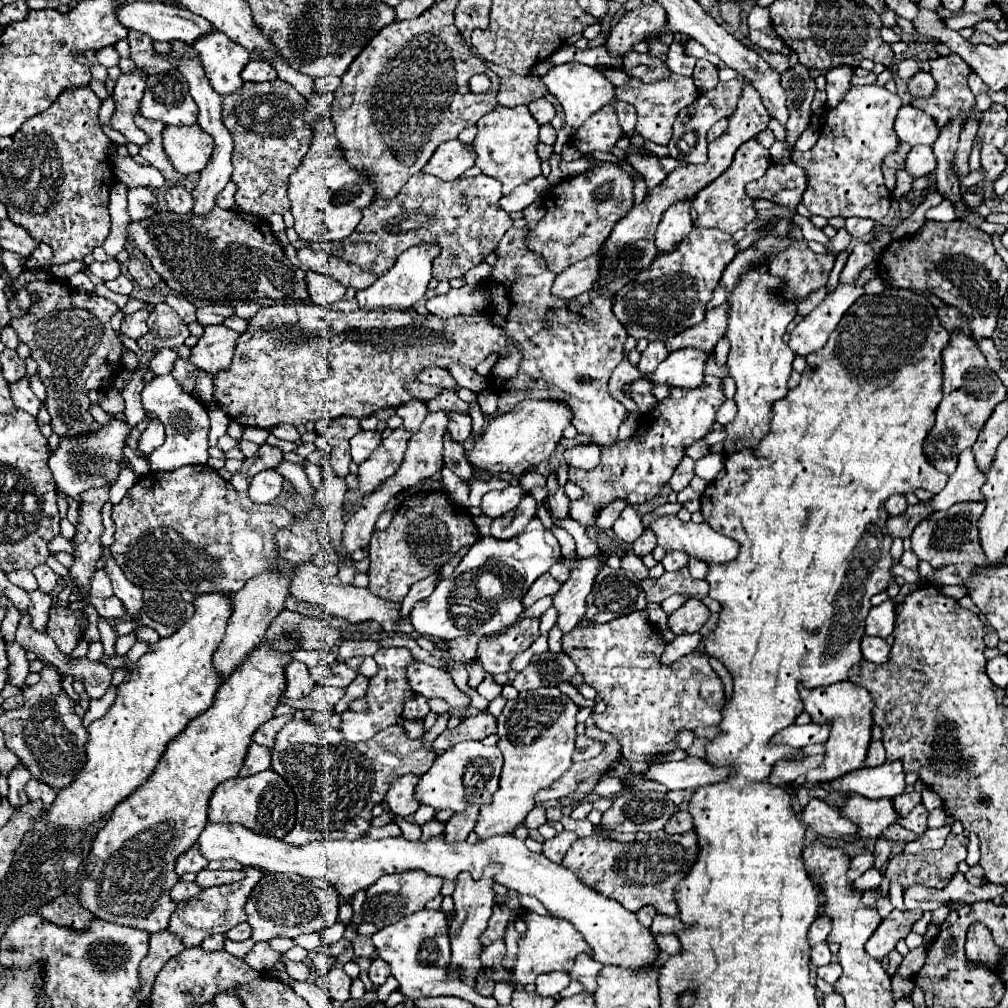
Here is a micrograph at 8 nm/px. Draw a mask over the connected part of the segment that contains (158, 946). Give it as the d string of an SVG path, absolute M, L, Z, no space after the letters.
M163 929L163 931L157 931L151 935L151 947L149 947L149 953L147 957L141 961L141 981L143 981L143 987L141 991L137 993L137 999L141 1003L149 1001L149 995L151 995L151 987L153 987L153 979L157 977L157 973L161 971L161 967L177 953L181 953L185 949L183 941L179 935L171 933L169 929Z

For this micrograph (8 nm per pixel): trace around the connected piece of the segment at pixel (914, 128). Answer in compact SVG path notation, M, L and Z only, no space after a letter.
M903 105L895 119L895 133L899 143L909 145L933 145L939 137L935 121L921 109Z

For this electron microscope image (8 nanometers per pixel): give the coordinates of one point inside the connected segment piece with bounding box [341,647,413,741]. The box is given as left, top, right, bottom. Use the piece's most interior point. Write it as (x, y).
(388, 690)

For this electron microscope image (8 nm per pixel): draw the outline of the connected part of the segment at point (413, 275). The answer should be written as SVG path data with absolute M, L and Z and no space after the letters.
M421 245L421 247L413 247L405 251L397 259L397 263L383 277L379 277L369 289L357 291L357 303L369 309L383 309L383 307L401 309L401 311L411 309L419 299L423 299L423 295L429 289L429 281L433 279L431 261L437 253L439 253L439 247L433 247L433 245Z

